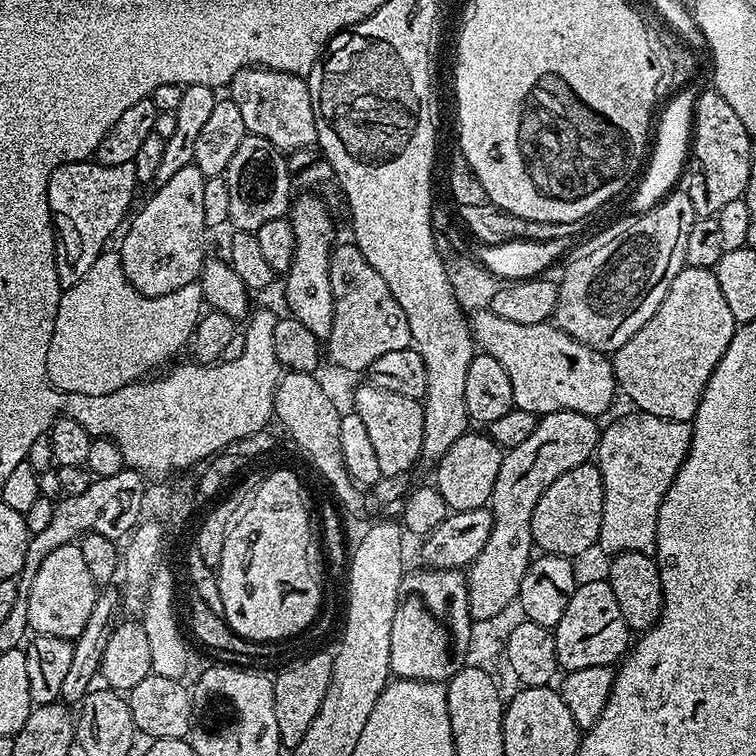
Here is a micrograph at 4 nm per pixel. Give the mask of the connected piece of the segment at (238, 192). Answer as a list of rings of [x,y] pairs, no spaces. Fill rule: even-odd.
[[[251,134],[242,138],[230,160],[226,179],[230,190],[229,221],[235,231],[256,233],[266,222],[289,215],[294,199],[294,176],[289,171],[285,153],[266,142],[266,138]]]

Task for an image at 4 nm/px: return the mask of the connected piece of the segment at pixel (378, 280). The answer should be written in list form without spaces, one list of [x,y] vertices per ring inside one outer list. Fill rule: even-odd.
[[[337,243],[330,258],[330,286],[334,298],[332,329],[326,341],[328,356],[340,368],[348,372],[363,373],[382,354],[402,350],[412,342],[410,322],[402,314],[402,306],[394,302],[390,286],[386,286],[382,274],[366,262],[355,243]]]

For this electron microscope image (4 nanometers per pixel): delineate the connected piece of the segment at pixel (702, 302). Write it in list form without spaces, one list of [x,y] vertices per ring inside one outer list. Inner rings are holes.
[[[685,266],[674,282],[670,282],[670,290],[666,290],[666,298],[662,298],[658,310],[654,310],[654,318],[650,318],[650,322],[646,322],[646,326],[642,326],[642,330],[611,357],[612,373],[616,375],[619,391],[623,395],[625,392],[639,411],[667,420],[691,422],[696,417],[702,390],[706,390],[714,366],[722,362],[722,354],[726,354],[726,346],[730,346],[730,338],[734,338],[737,327],[734,314],[730,314],[730,305],[718,286],[715,271]]]

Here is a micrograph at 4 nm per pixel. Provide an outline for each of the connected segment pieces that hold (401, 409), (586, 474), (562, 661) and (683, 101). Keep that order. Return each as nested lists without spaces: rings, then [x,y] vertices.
[[[367,382],[361,384],[361,388],[352,396],[351,407],[358,414],[358,418],[362,418],[362,423],[370,434],[381,477],[396,476],[399,472],[414,467],[420,460],[422,450],[423,403],[402,394],[394,394],[394,390],[382,390]]]
[[[595,463],[566,470],[538,498],[532,515],[532,543],[541,553],[550,556],[577,558],[587,548],[597,547],[602,530],[602,474]]]
[[[607,579],[577,583],[566,611],[556,623],[556,663],[565,673],[586,670],[586,666],[612,666],[629,651],[630,629],[618,607],[618,598],[610,590]]]
[[[698,78],[689,80],[683,88],[678,89],[665,101],[661,116],[657,117],[654,126],[654,135],[650,153],[641,173],[642,180],[635,185],[635,192],[628,202],[630,214],[637,216],[654,205],[660,203],[667,194],[677,185],[675,184],[683,175],[687,165],[687,157],[690,152],[692,118],[695,113],[697,98],[704,91],[704,85]]]

